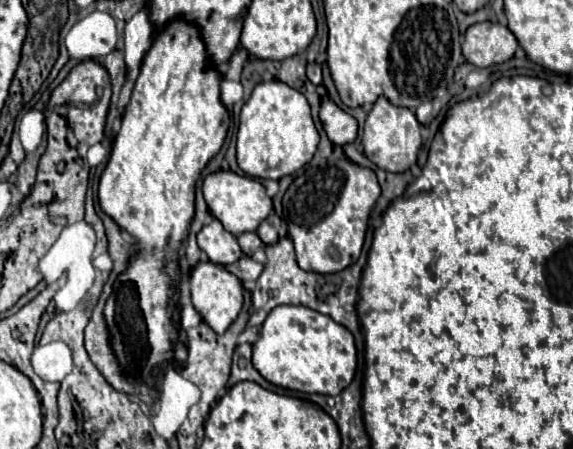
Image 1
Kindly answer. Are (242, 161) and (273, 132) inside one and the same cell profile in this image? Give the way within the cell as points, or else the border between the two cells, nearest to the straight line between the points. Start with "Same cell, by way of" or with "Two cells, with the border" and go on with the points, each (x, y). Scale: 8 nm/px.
Same cell, by way of (246, 163), (250, 152), (259, 134)

